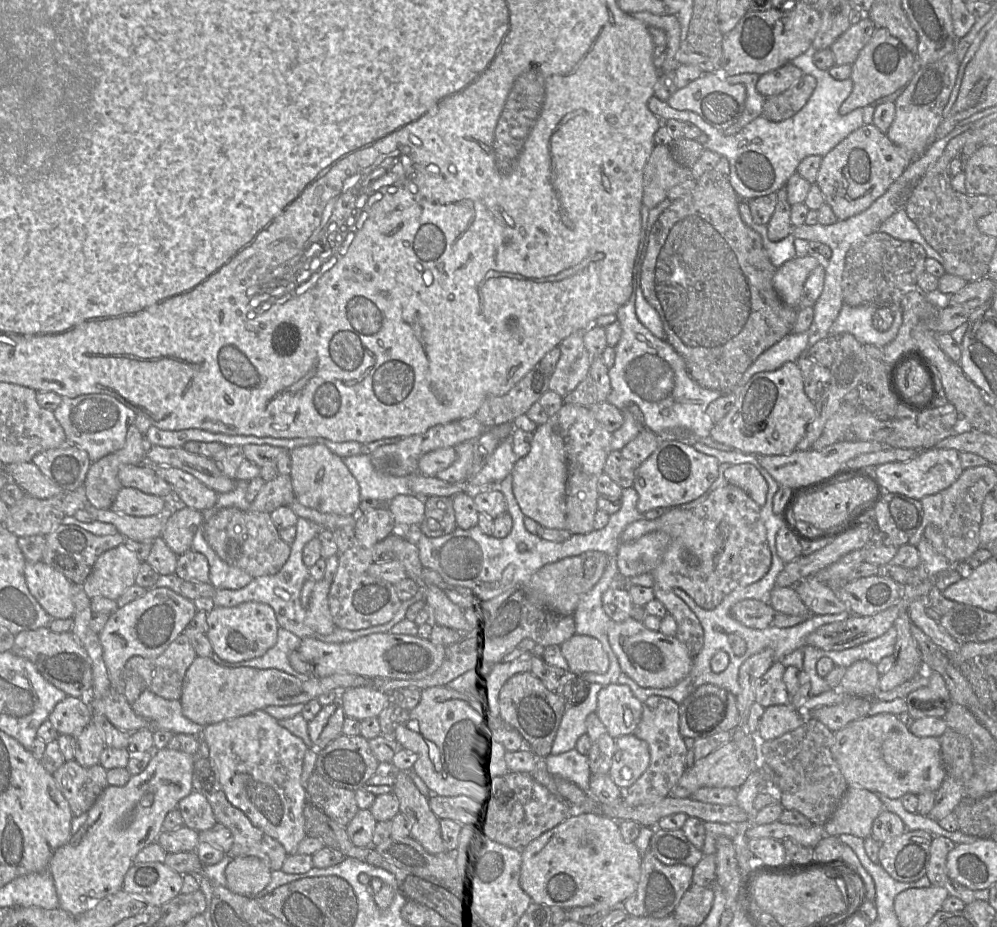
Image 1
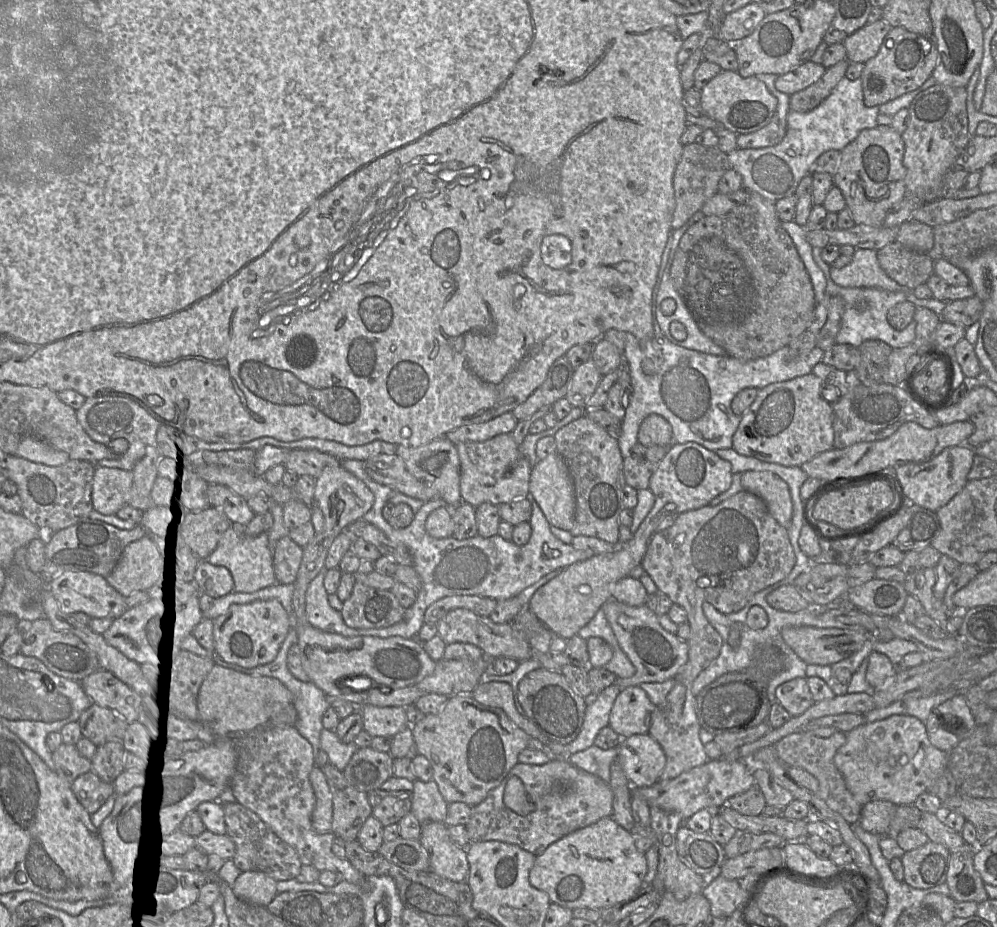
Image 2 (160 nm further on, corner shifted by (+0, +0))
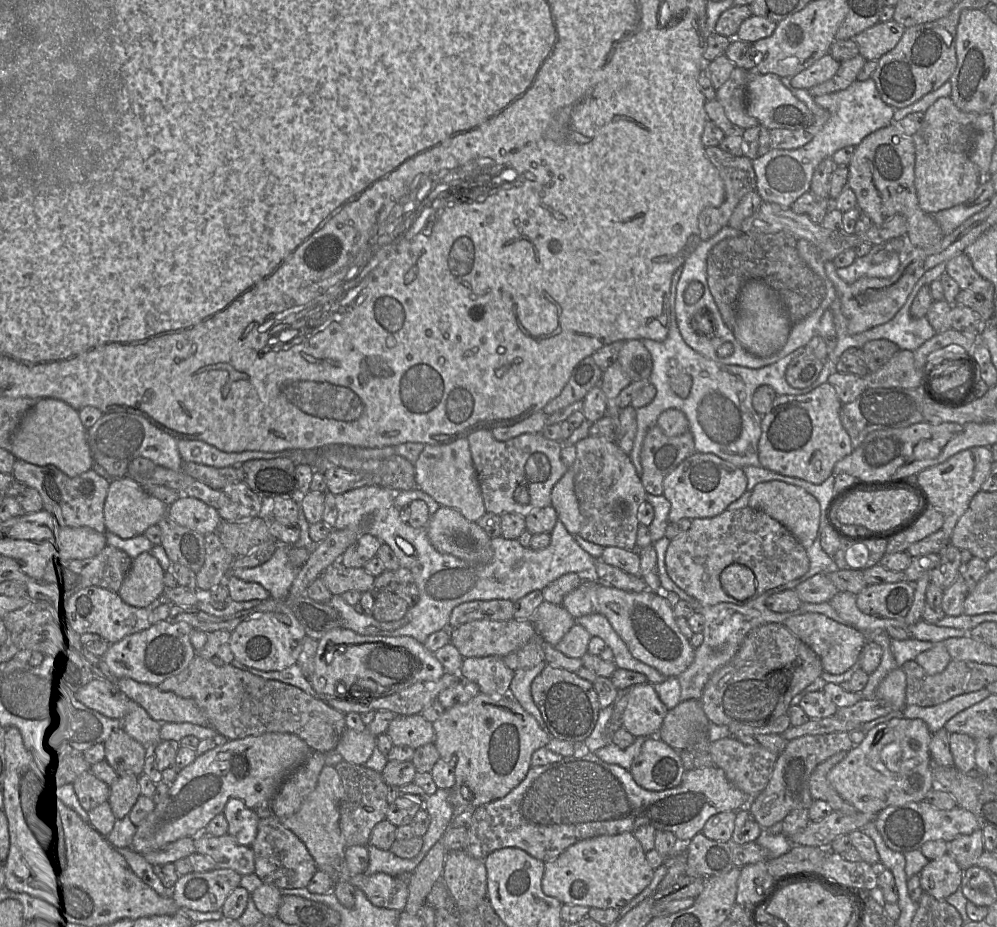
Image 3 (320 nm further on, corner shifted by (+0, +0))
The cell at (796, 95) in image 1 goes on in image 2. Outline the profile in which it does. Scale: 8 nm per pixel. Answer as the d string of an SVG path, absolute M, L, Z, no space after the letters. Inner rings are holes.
M843 60L826 69L823 76L809 87L790 95L789 109L793 112L806 113L820 105L845 77L851 62Z

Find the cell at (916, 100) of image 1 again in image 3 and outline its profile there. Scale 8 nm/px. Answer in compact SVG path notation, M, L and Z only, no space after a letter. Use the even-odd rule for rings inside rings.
M951 97L936 100L926 112L921 128L912 136L915 145L915 187L919 206L931 215L969 203L981 183L981 172L968 155L978 114L960 110Z

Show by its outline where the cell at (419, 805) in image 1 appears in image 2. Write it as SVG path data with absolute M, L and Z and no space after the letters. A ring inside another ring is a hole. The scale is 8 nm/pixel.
M426 822L418 840L427 851L431 872L455 882L466 882L469 874L466 848L451 841L447 827L443 822Z

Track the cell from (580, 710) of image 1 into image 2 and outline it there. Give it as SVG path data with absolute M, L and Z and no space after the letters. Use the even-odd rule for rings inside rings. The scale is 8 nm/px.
M614 683L587 702L581 731L575 740L566 745L570 754L594 745L599 731L609 725L610 712L619 692L619 687Z

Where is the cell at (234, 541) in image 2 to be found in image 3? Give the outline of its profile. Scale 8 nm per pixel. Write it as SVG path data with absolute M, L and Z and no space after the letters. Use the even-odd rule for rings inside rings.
M277 542L268 561L253 568L232 569L230 574L243 581L260 584L272 599L284 599L288 596L296 575L296 569L288 560L289 547Z

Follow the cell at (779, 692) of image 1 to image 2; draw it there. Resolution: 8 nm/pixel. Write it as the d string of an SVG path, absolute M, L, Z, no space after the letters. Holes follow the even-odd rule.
M795 678L780 684L775 690L775 700L793 717L803 714L815 703L806 678Z

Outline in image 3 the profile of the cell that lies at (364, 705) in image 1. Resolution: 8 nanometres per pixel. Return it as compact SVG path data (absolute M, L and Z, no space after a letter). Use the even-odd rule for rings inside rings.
M397 715L389 724L386 734L392 743L416 749L433 743L435 732L433 723L418 715Z

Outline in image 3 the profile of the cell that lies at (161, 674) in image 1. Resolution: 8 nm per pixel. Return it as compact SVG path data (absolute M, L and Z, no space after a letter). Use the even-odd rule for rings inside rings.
M196 654L182 672L164 680L158 685L158 688L173 692L180 697L192 699L206 715L211 728L228 740L265 733L289 733L305 741L312 751L328 753L336 752L336 746L347 728L346 714L331 707L325 699L310 695L300 688L284 682L264 679L256 675L255 668L244 667L235 659L231 664L216 665Z

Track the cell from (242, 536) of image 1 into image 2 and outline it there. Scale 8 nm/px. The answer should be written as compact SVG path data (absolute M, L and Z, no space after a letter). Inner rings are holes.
M289 535L276 542L273 549L273 567L278 583L295 582L302 556L303 547L295 543Z

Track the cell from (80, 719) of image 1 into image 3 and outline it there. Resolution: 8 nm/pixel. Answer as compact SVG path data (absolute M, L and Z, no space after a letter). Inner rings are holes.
M118 728L103 742L105 761L119 773L140 775L144 773L145 758L150 748Z

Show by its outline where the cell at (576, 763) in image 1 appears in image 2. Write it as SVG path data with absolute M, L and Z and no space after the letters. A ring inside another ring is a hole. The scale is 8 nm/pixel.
M593 745L583 751L570 754L568 761L608 783L610 767L617 760L618 755L619 748L601 749Z

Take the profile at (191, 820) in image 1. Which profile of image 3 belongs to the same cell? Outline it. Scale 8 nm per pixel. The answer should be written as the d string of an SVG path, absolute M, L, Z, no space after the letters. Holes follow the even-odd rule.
M230 799L223 810L228 822L228 835L240 845L251 847L254 842L260 814L248 808L239 799Z

